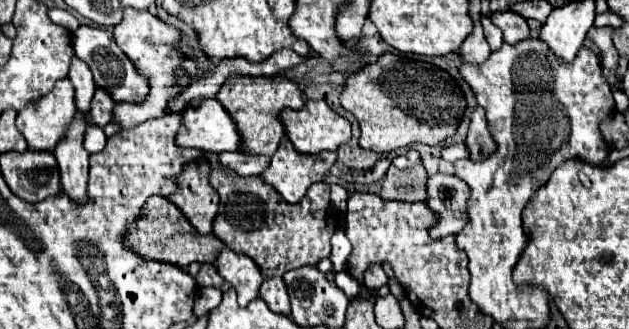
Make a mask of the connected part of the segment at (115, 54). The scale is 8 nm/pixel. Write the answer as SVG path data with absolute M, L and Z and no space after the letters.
M80 26L74 32L74 52L92 70L96 86L108 88L110 96L114 100L118 100L118 102L120 100L140 102L148 94L148 80L144 76L140 76L134 70L132 62L126 58L126 54L122 50L118 50L118 46L116 46L114 36L112 36L110 30L102 30L102 28L96 28L96 26Z

